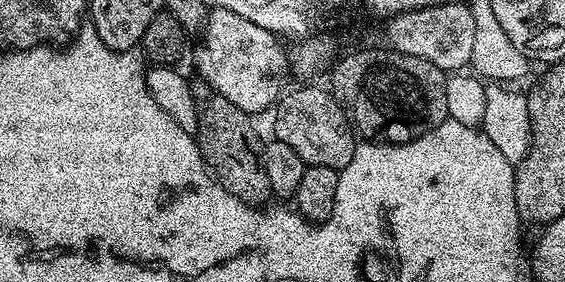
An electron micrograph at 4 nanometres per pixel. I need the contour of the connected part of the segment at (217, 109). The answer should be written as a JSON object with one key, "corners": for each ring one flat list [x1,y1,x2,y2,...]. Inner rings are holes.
{"corners":[[195,82,193,89,194,100,198,102,196,138,207,168,224,190,232,193,232,197,251,205,269,204,272,192,262,160,264,139,258,136,258,131,254,128,255,120,236,105,232,105,228,97,222,97,208,84]]}

